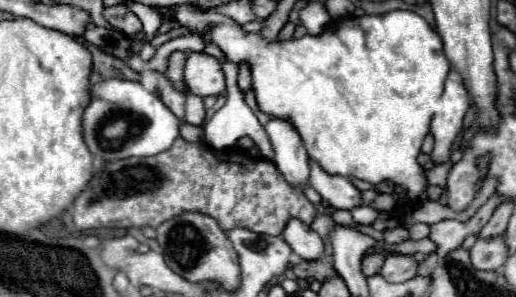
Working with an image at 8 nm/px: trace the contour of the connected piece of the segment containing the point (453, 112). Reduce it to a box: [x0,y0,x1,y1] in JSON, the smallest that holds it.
[431,69,471,165]

